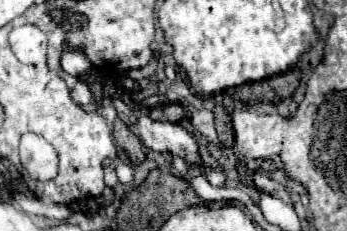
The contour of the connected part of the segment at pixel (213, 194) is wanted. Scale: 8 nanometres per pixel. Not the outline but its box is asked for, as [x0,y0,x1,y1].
[191,166,251,204]

